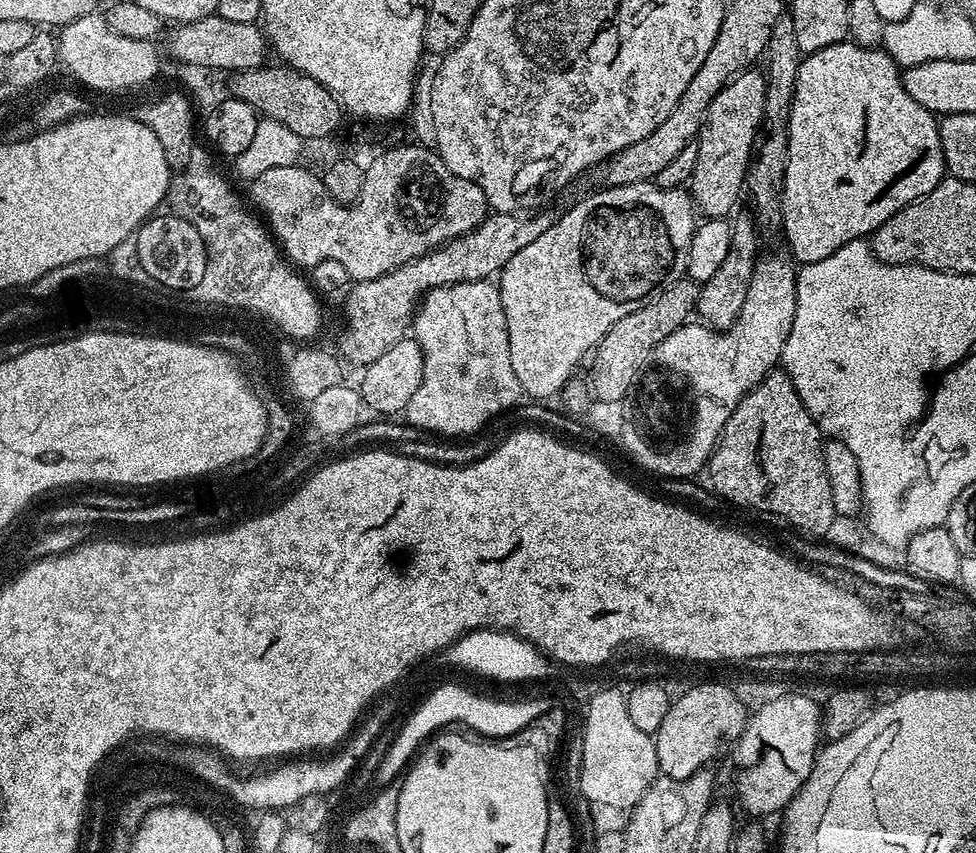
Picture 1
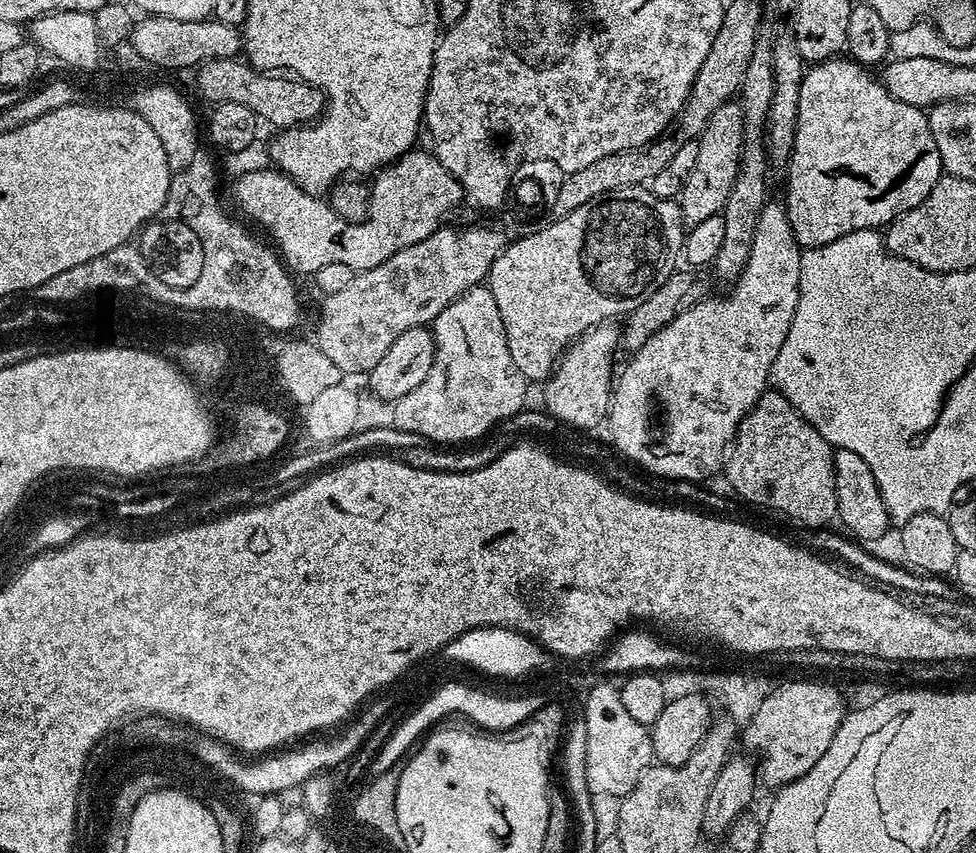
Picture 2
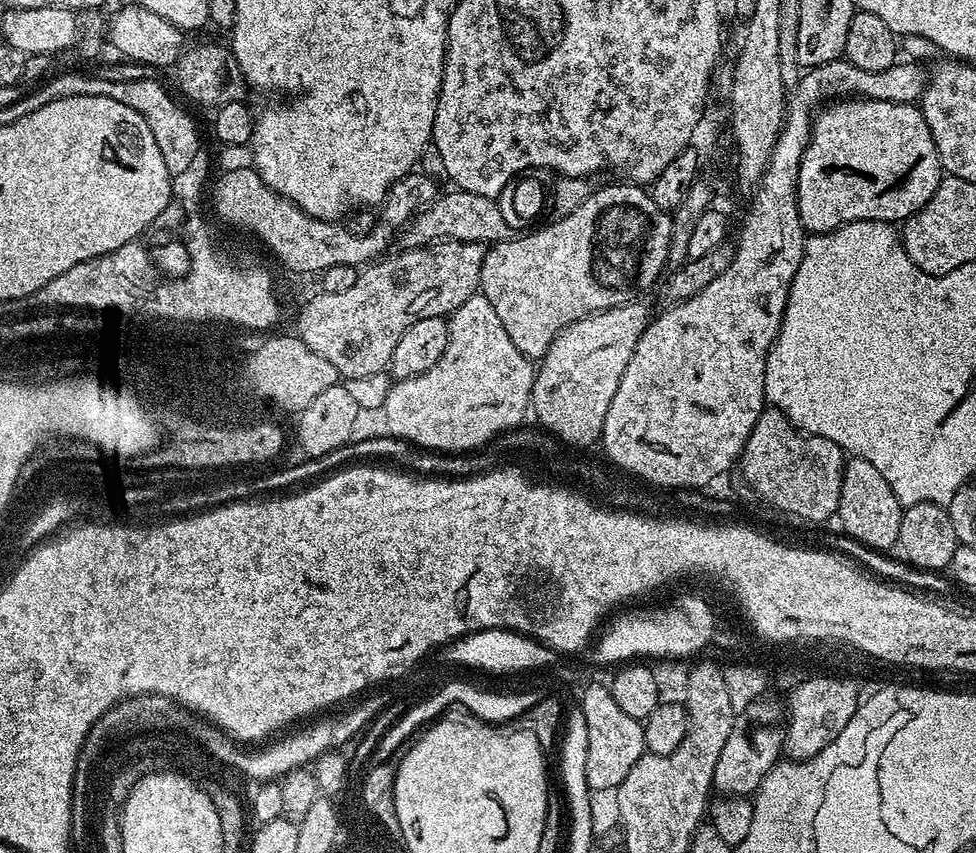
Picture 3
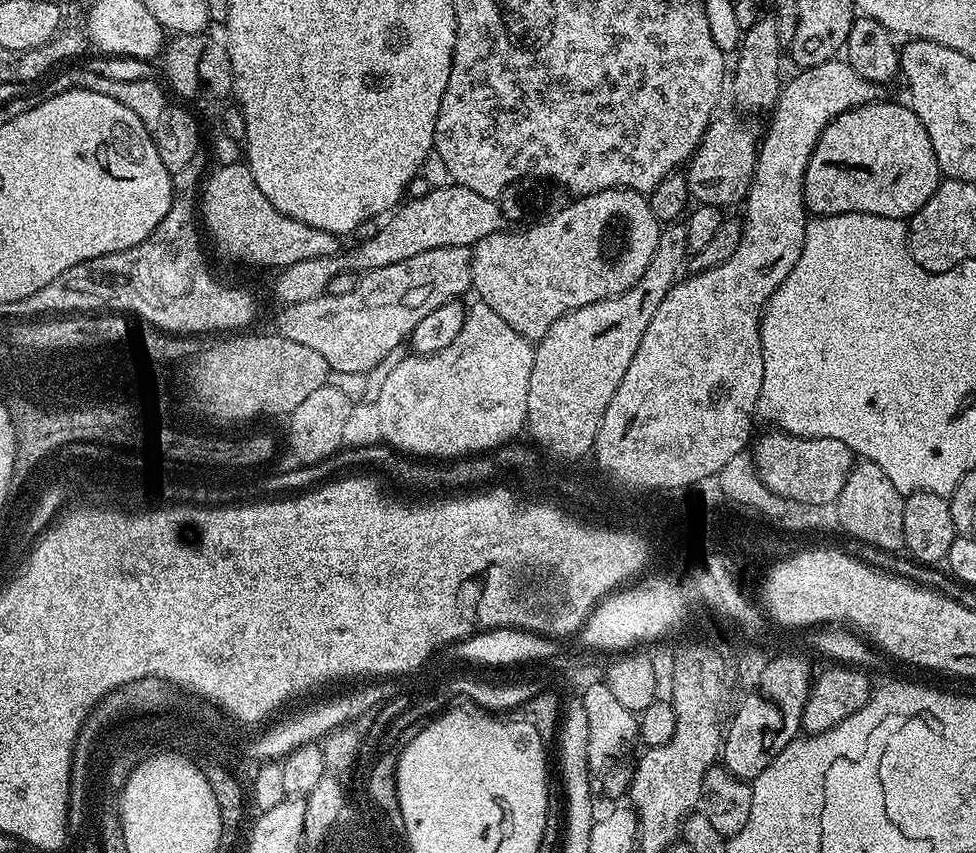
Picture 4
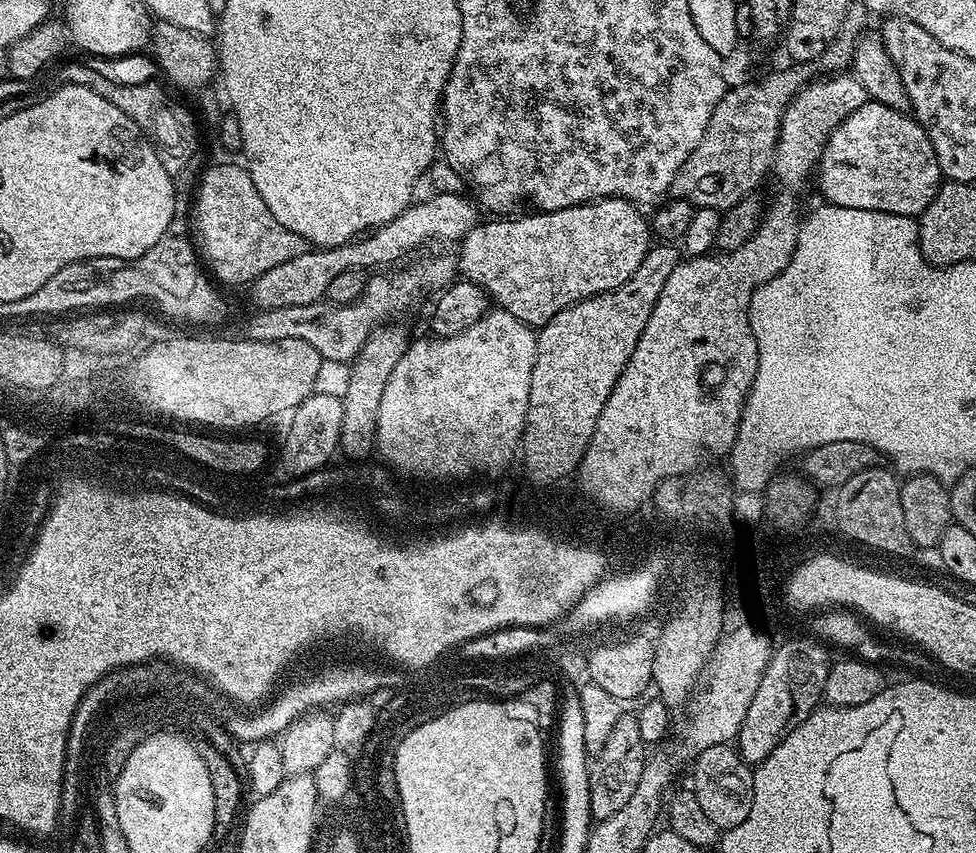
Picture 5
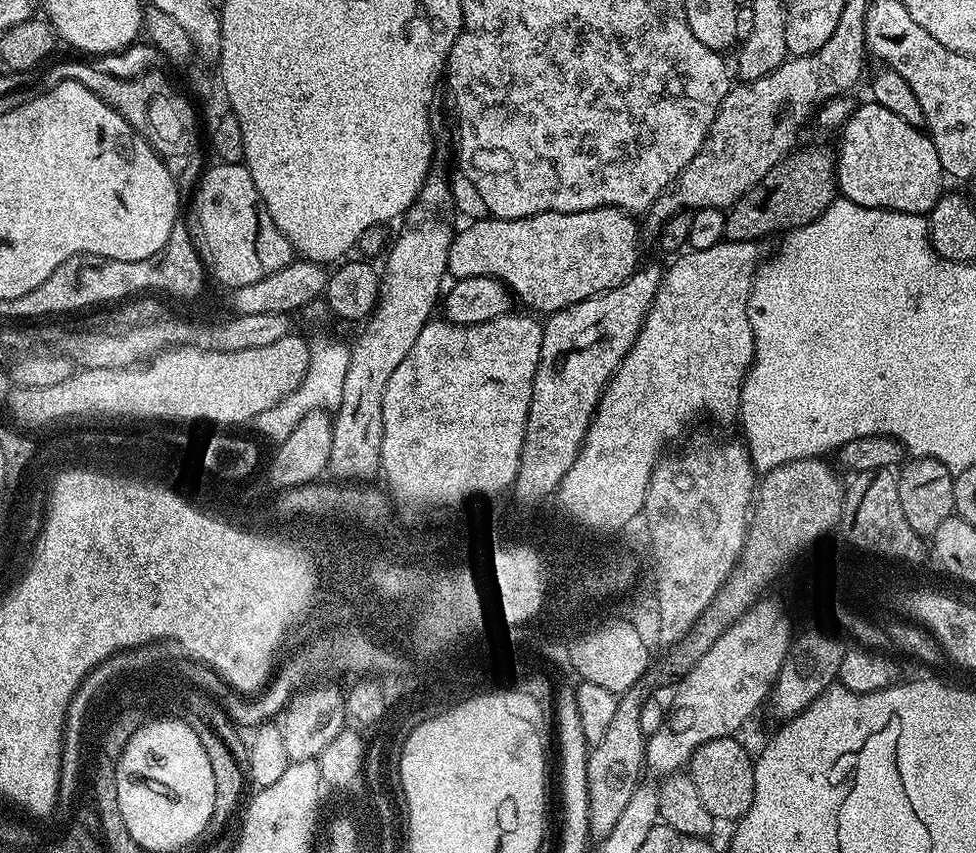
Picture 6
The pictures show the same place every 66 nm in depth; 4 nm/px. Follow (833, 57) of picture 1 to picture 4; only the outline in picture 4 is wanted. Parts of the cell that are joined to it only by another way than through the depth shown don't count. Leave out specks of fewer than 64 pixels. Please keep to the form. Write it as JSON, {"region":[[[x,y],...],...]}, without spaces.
{"region":[[[884,103],[867,104],[861,108],[850,110],[838,118],[834,118],[834,122],[830,122],[826,126],[826,130],[822,130],[822,134],[818,138],[818,146],[810,158],[810,166],[806,166],[806,174],[804,175],[804,206],[813,217],[861,212],[862,214],[878,214],[882,218],[907,221],[918,210],[922,210],[922,206],[926,206],[926,202],[930,202],[934,190],[939,186],[942,179],[942,173],[934,154],[934,146],[930,146],[930,134],[926,134],[926,126],[922,126],[922,122],[911,107],[904,105],[903,108],[900,104]]]}

